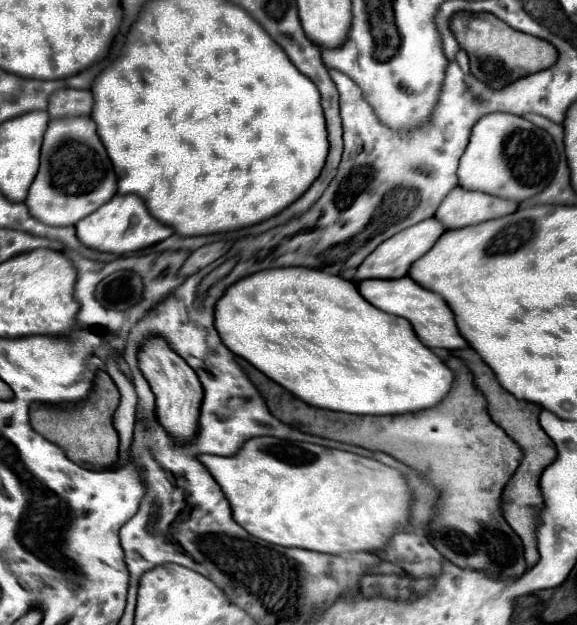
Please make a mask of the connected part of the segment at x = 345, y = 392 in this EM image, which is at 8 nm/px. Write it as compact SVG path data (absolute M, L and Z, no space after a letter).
M282 267L282 269L266 269L256 275L244 277L240 283L234 283L222 299L216 303L216 329L224 341L224 345L238 357L252 363L258 371L262 371L266 377L288 389L292 395L302 399L304 403L320 409L330 411L342 411L342 413L354 413L354 415L404 415L404 413L416 413L424 409L432 409L438 405L452 387L452 371L428 349L424 343L416 337L410 321L404 321L402 317L384 313L376 309L374 305L368 305L364 297L360 295L358 287L352 281L346 281L338 275L330 275L320 269L306 269L306 267Z

